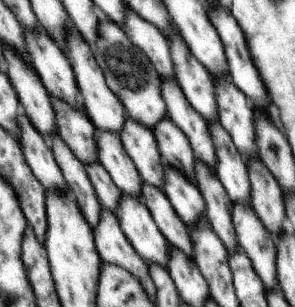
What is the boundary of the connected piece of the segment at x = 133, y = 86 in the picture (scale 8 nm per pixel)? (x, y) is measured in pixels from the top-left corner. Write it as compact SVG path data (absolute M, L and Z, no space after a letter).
M102 16L99 27L99 37L94 45L94 52L106 74L107 83L122 99L128 118L153 129L157 121L166 115L166 105L160 94L162 82L160 75L143 51L129 41L121 25Z

